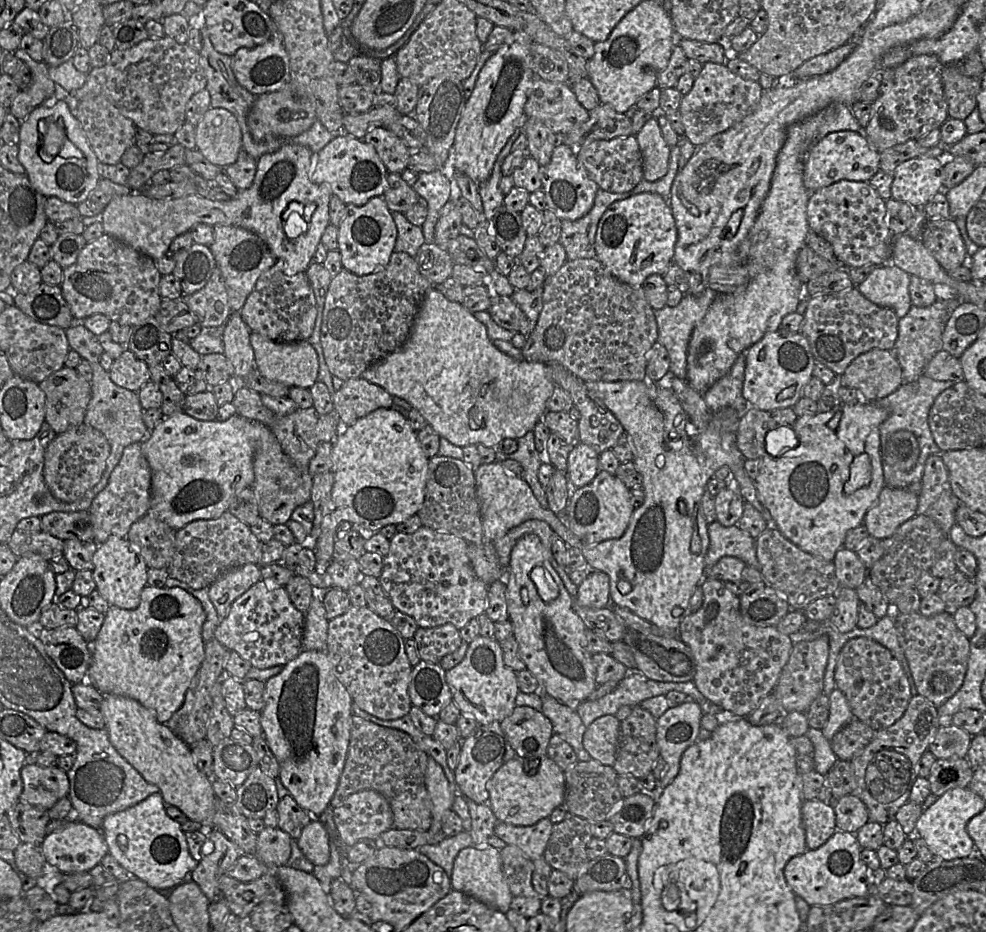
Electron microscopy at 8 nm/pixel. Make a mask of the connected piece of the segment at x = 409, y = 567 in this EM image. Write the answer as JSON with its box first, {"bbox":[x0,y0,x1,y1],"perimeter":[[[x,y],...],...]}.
{"bbox":[379,526,488,630],"perimeter":[[[425,526],[411,534],[397,532],[390,540],[379,578],[395,609],[411,616],[420,628],[452,624],[458,630],[483,613],[488,586],[473,570],[467,545],[458,536]]]}

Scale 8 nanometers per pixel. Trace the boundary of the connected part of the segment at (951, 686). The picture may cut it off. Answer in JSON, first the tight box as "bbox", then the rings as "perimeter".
{"bbox":[894,611,970,707],"perimeter":[[[919,611],[894,618],[898,639],[904,650],[918,692],[938,707],[961,688],[967,671],[970,639],[956,626],[950,612],[924,616]]]}

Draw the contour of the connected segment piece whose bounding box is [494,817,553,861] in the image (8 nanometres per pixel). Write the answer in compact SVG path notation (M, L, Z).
M549 817L531 826L515 826L497 821L495 834L506 844L518 846L533 861L544 857L544 851L552 833L553 823Z

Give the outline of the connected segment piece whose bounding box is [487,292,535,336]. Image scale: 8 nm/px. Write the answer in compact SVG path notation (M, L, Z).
M492 292L491 306L487 311L493 321L504 329L526 336L534 329L535 325L531 325L525 313L509 296L495 295Z

